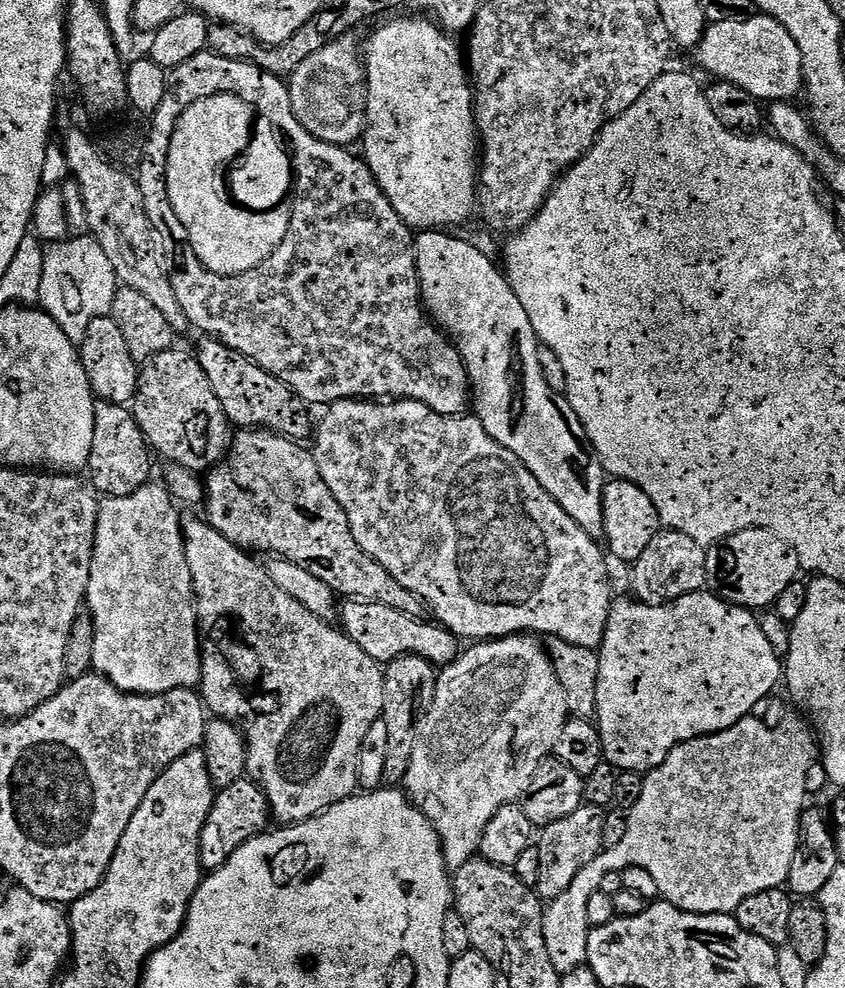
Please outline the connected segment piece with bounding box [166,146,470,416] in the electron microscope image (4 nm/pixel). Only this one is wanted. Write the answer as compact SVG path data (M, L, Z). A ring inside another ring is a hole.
M336 146L336 160L344 160L344 164L348 164L348 176L344 176L344 192L340 192L340 196L324 196L324 200L320 200L320 204L316 204L316 208L304 208L304 200L300 200L300 204L290 204L291 218L288 230L283 242L277 246L274 255L268 256L266 262L262 262L254 270L244 272L238 277L240 304L212 304L212 283L214 283L212 272L201 263L197 256L188 254L185 255L184 264L167 265L166 268L168 281L172 284L174 298L178 302L178 306L186 314L187 323L192 323L196 328L200 328L204 324L208 334L215 337L219 343L242 354L247 360L253 360L257 366L264 368L274 378L282 381L287 388L291 388L292 395L303 401L305 405L327 406L337 404L340 400L359 400L361 398L375 398L380 402L417 400L443 416L465 415L470 408L468 371L456 345L435 323L428 324L422 312L424 310L422 286L417 278L414 238L411 229L398 218L397 212L390 206L384 192L377 186L372 172L369 171L363 159L355 156L345 147ZM277 258L280 259L280 287L276 289L276 284L272 281L276 272L272 267L275 266Z

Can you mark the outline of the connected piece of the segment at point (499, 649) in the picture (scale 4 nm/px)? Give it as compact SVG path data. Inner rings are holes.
M517 634L473 643L468 653L465 651L452 664L444 666L435 677L432 701L416 724L402 788L434 825L449 869L460 868L477 855L490 818L502 806L525 795L536 769L547 757L544 755L555 749L564 721L569 719L566 693L552 660L532 640L535 639L529 635Z

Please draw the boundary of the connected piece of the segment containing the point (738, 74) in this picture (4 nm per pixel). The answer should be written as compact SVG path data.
M752 15L708 24L694 49L696 60L712 78L738 86L761 102L791 101L792 96L801 95L804 82L798 46L794 38L790 38L786 26L782 26L773 16Z

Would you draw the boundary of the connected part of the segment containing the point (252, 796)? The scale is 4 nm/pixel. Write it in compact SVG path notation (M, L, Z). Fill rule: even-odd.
M239 778L233 780L232 783L225 783L215 793L208 820L204 823L203 867L208 870L221 868L234 849L245 844L250 838L259 836L269 827L268 820L270 821L268 800L264 797L264 791L260 789L260 785L255 780Z

